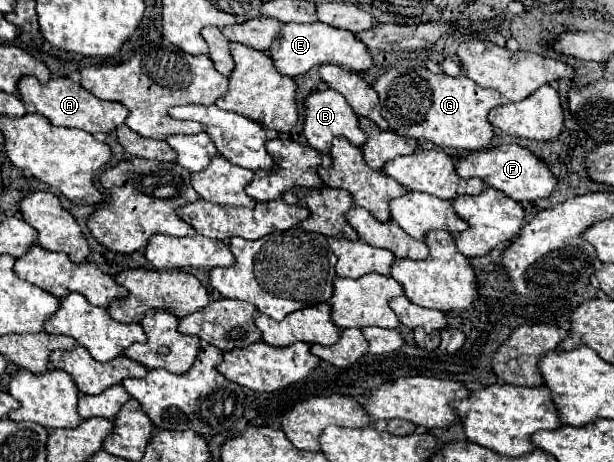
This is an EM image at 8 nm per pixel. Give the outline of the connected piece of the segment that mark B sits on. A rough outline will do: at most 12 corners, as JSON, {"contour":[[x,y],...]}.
{"contour":[[333,89],[303,99],[307,143],[329,153],[333,137],[359,147],[365,133]]}

